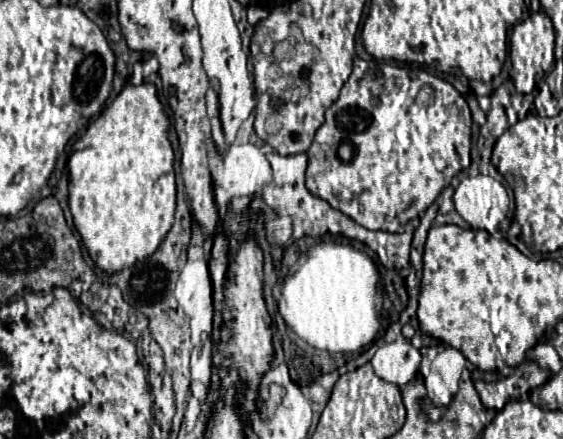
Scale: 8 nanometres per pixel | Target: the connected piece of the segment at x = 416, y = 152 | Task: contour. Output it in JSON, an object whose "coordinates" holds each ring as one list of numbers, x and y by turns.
{"coordinates":[[357,57,353,61,353,73,351,73,349,81,343,85,339,99,327,109,325,117,327,117,325,123,319,127,319,131,317,131,309,151,307,151,309,165,307,165,307,181,305,181,305,185,307,185,311,195,325,199,333,209,337,209,343,215,351,217,355,223,363,225,365,229,381,229,381,231,397,233,409,219,419,217,437,199,437,195,451,183,451,179,461,169,468,168,471,163,472,115,467,101,447,81,443,81,443,79,439,79,439,77,427,73,425,69,419,69,419,67,415,67,415,71,413,71,411,67,393,67,393,65,387,65,383,61,363,61,363,59]]}

